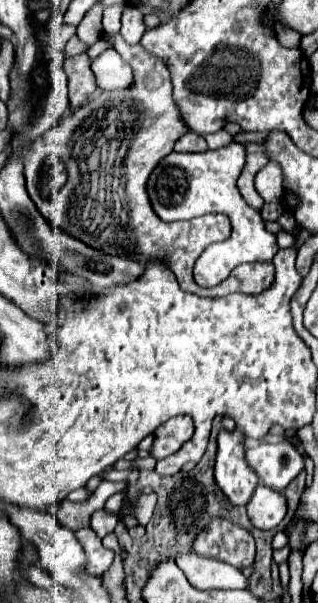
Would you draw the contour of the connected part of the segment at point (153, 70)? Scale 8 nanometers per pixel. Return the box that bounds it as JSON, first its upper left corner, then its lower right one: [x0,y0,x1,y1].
[19,34,275,296]

